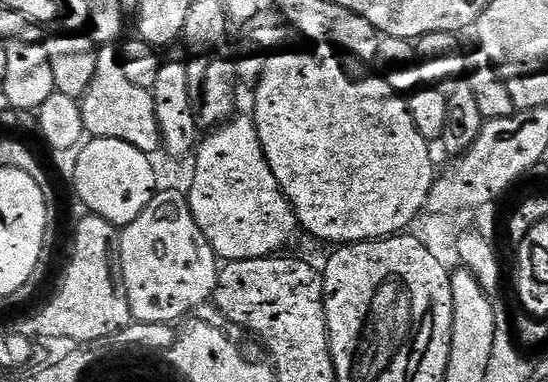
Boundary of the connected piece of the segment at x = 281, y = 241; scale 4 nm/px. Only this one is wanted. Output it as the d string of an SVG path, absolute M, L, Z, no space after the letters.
M240 116L227 120L201 141L194 156L196 178L188 195L196 226L214 253L226 262L264 260L281 253L300 228L290 199L279 190L276 174L264 158L253 119Z

